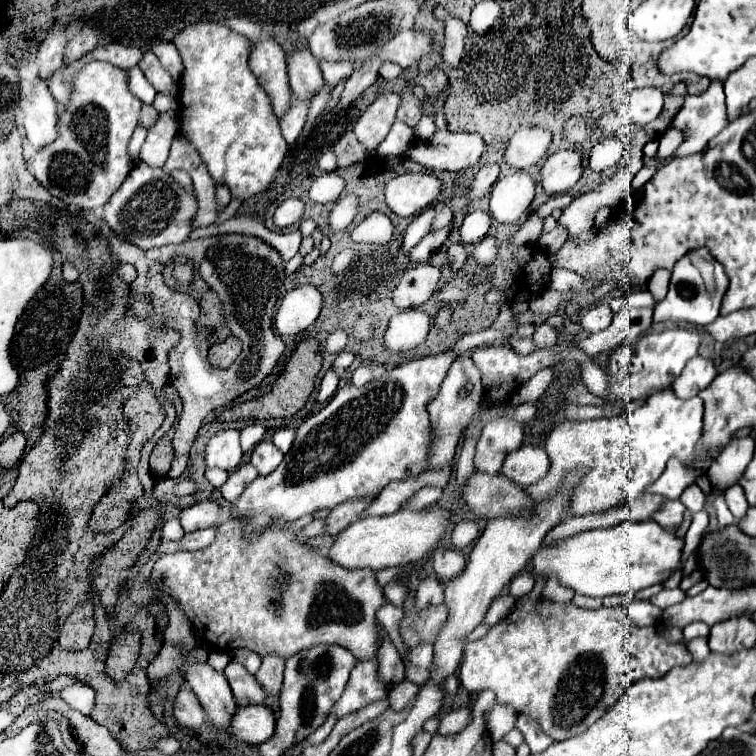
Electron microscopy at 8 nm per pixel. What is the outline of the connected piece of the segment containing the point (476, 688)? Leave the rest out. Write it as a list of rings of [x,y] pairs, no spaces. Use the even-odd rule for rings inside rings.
[[[547,600],[517,604],[505,620],[495,624],[487,636],[475,642],[467,642],[459,680],[469,692],[481,692],[491,688],[497,694],[497,702],[513,706],[519,714],[533,716],[543,732],[553,740],[567,740],[585,732],[597,722],[627,690],[641,678],[659,678],[673,666],[687,666],[691,654],[685,646],[667,644],[655,630],[655,626],[633,626],[627,608],[597,608],[585,610],[573,602],[555,604]]]

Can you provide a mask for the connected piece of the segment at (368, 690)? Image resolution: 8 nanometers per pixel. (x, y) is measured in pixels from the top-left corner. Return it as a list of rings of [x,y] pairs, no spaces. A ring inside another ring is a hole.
[[[377,658],[355,662],[349,682],[343,690],[343,696],[331,708],[331,714],[337,720],[361,710],[363,706],[369,706],[371,702],[377,702],[389,696],[389,688],[377,676],[377,666],[379,666]]]

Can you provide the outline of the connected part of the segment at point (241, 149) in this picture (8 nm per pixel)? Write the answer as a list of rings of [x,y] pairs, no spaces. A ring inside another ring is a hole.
[[[199,22],[179,32],[173,38],[173,44],[177,46],[185,64],[185,72],[181,78],[183,106],[179,112],[179,134],[183,134],[183,138],[187,138],[187,142],[191,142],[195,150],[199,150],[199,156],[203,158],[215,184],[225,184],[231,190],[233,198],[249,200],[251,196],[261,194],[275,180],[287,154],[287,142],[281,136],[279,120],[271,110],[267,92],[257,84],[257,78],[249,68],[251,40],[219,22]]]

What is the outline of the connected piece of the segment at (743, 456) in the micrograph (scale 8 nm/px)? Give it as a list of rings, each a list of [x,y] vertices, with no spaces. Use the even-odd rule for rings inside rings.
[[[747,436],[747,438],[739,438],[739,442],[735,440],[731,446],[727,446],[727,450],[719,456],[719,460],[711,464],[709,482],[715,484],[715,488],[717,486],[729,488],[731,484],[735,484],[749,466],[753,458],[753,450],[755,450],[753,438]]]

